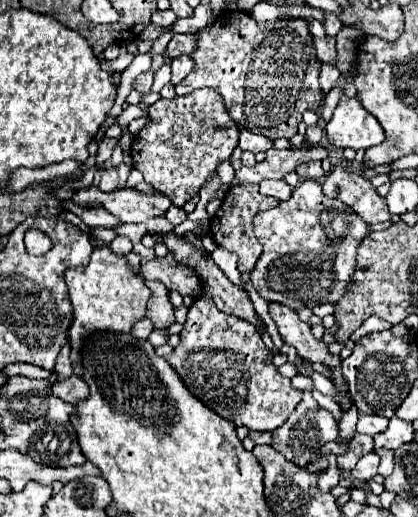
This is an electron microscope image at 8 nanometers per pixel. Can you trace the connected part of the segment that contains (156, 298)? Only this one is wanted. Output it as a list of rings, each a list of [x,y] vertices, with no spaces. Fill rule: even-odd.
[[[146,281],[146,285],[152,291],[152,295],[148,299],[148,307],[146,307],[146,317],[154,323],[154,329],[166,329],[172,323],[176,323],[174,307],[170,303],[168,289],[164,287],[164,283],[160,283],[160,281]]]

